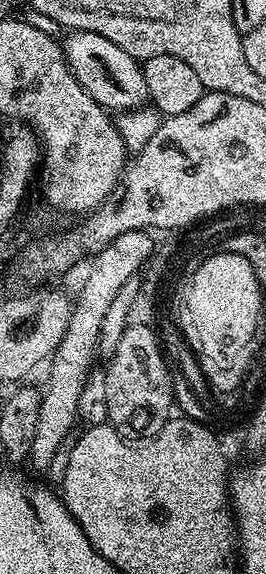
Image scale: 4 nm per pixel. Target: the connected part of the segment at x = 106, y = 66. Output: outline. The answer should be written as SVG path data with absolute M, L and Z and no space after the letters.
M74 31L68 36L63 41L67 63L78 83L98 104L108 111L122 113L148 102L148 86L145 85L143 68L138 60L96 31Z

